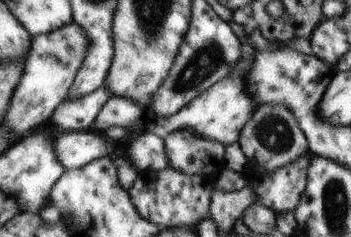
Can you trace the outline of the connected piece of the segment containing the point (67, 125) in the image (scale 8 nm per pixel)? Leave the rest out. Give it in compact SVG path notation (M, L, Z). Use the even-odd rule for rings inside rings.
M101 86L83 98L64 100L53 112L50 122L57 124L66 132L91 131L99 111L109 98L109 90Z

